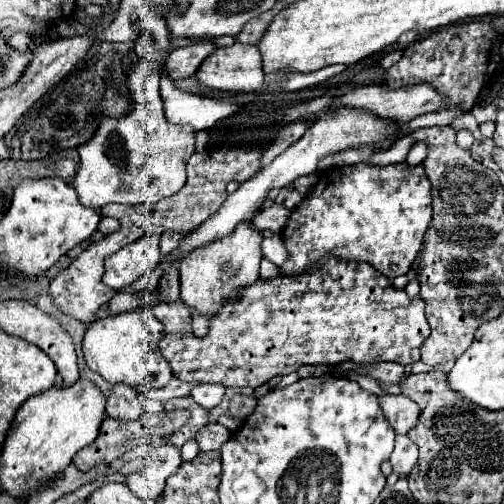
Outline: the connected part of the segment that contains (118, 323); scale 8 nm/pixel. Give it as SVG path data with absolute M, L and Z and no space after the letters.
M142 309L120 315L102 315L84 335L84 359L92 371L102 375L112 385L126 383L132 387L164 387L174 375L166 359L162 359L158 353L160 337L162 323L158 323L152 313L144 313Z

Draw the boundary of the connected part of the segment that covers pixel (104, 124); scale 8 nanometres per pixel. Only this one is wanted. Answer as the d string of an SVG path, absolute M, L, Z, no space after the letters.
M140 59L126 75L134 107L124 117L102 117L90 141L78 147L80 167L74 189L84 207L100 209L108 203L144 205L176 195L186 183L186 163L194 153L196 129L192 125L172 125L164 117L160 99L160 63Z

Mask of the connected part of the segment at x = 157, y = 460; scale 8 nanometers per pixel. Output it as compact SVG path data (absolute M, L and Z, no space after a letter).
M172 445L156 447L144 457L140 467L128 475L126 485L144 503L154 503L164 491L166 479L180 467L180 463L180 449Z

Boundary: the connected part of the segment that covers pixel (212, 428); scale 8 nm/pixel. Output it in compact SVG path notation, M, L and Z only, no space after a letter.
M208 423L198 429L196 443L200 451L212 451L212 449L220 449L228 441L228 437L230 437L230 431L224 425Z

